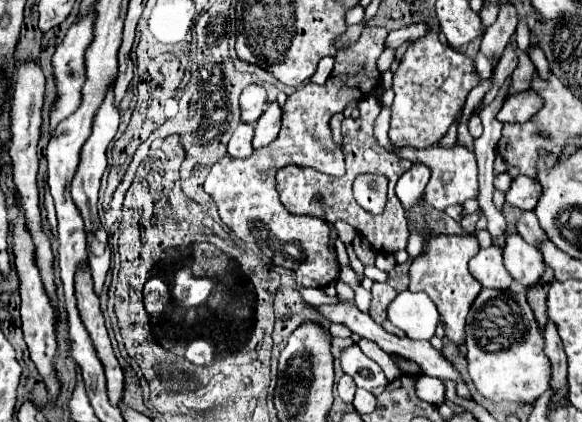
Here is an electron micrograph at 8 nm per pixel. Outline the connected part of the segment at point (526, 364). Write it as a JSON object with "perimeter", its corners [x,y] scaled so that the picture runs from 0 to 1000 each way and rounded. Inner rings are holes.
{"perimeter":[[[830,685],[816,718],[809,723],[809,737],[802,746],[802,855],[806,855],[806,889],[830,941],[844,950],[885,950],[885,955],[916,955],[930,931],[943,922],[943,889],[947,865],[943,851],[933,836],[933,789],[926,789],[923,761],[916,751],[916,737],[905,718],[905,704],[899,690],[881,685]]]}

